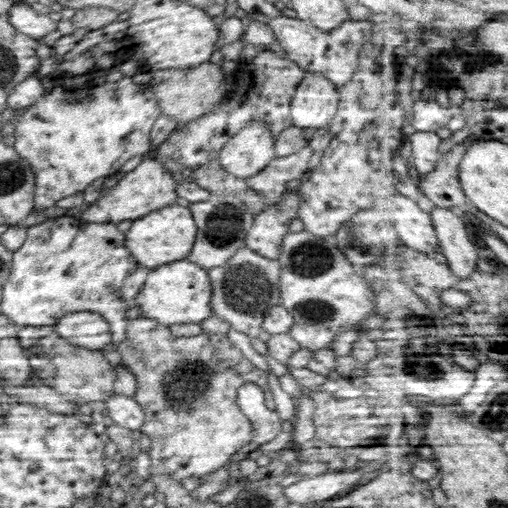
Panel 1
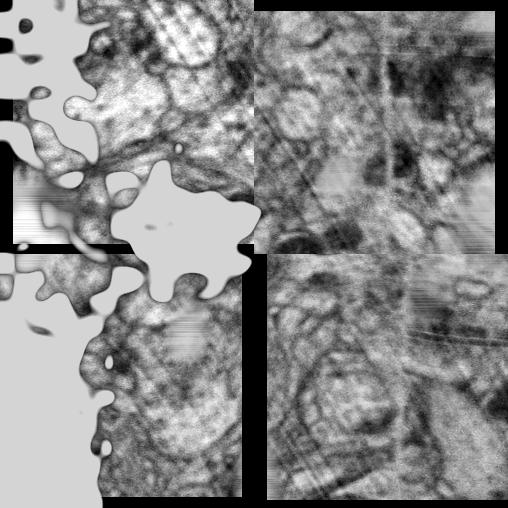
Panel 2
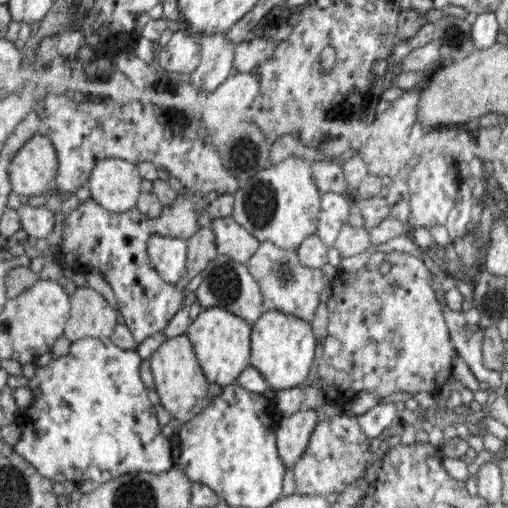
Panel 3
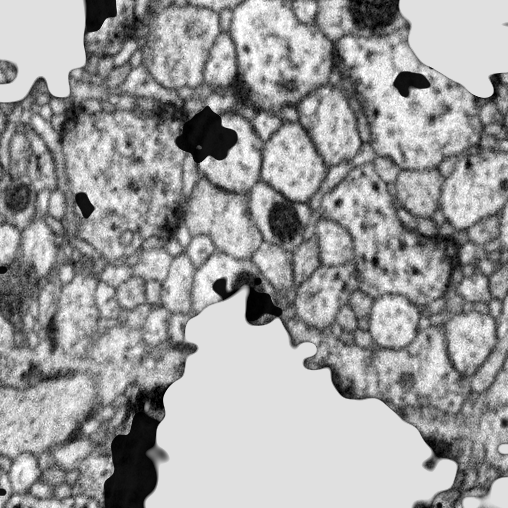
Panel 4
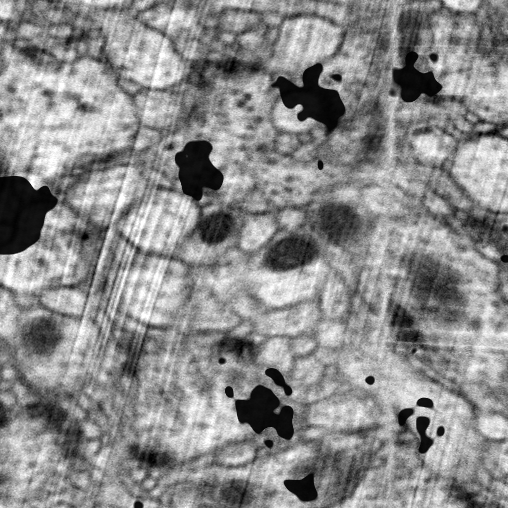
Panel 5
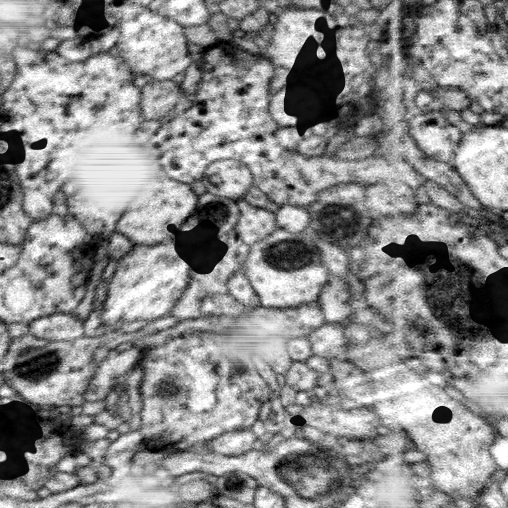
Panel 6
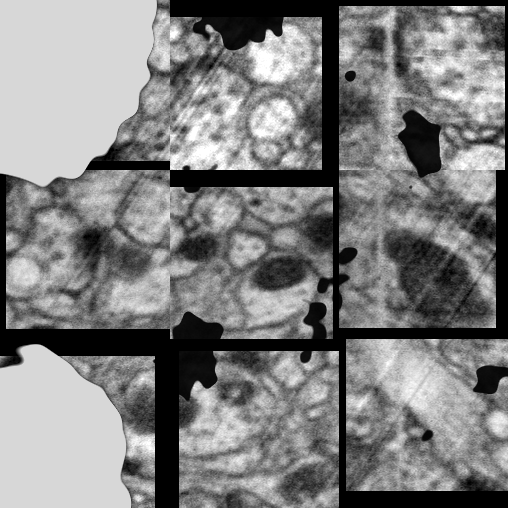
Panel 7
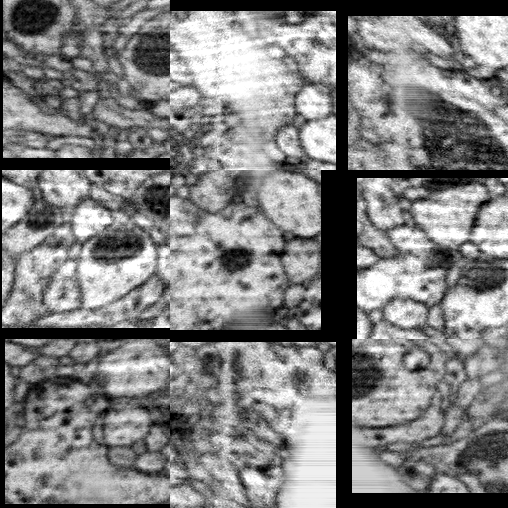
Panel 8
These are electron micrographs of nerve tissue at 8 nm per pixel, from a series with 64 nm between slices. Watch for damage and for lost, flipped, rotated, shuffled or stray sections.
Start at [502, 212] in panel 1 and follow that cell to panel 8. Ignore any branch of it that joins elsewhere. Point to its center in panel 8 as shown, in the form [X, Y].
[492, 26]

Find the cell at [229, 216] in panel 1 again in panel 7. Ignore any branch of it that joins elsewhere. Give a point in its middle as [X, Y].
[200, 249]

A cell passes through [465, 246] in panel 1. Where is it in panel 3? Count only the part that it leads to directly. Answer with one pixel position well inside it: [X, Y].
[248, 52]

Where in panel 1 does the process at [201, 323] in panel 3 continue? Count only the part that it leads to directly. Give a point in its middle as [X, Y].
[158, 239]

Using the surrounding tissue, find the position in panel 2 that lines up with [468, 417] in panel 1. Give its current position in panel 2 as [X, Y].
[473, 406]

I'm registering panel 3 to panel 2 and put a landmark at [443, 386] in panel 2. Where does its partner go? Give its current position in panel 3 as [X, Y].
[427, 101]

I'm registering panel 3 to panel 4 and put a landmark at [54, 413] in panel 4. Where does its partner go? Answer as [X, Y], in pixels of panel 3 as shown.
[453, 93]

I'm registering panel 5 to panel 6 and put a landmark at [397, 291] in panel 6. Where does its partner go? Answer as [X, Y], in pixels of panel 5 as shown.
[383, 284]

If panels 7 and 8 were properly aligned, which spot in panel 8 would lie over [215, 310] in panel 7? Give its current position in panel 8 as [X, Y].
[58, 289]

